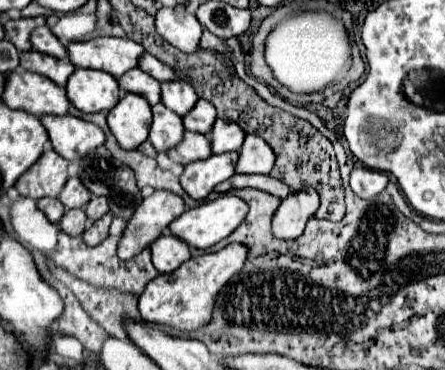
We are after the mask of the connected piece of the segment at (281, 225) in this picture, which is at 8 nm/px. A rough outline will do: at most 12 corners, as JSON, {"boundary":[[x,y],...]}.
{"boundary":[[314,188],[292,192],[272,220],[276,238],[302,236],[316,214],[320,196]]}

